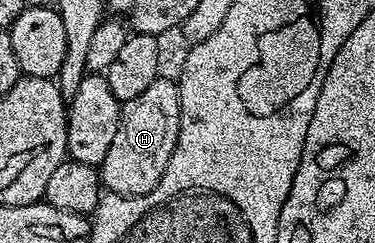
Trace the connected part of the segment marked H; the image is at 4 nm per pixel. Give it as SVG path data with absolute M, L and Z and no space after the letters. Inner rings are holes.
M166 75L159 76L157 81L148 83L143 93L136 99L125 102L122 106L122 118L116 131L116 139L112 139L112 147L108 147L108 155L104 155L100 166L100 181L109 192L121 197L139 197L148 195L152 187L160 183L164 171L168 167L168 159L172 159L172 151L178 142L180 131L180 95L177 84Z

